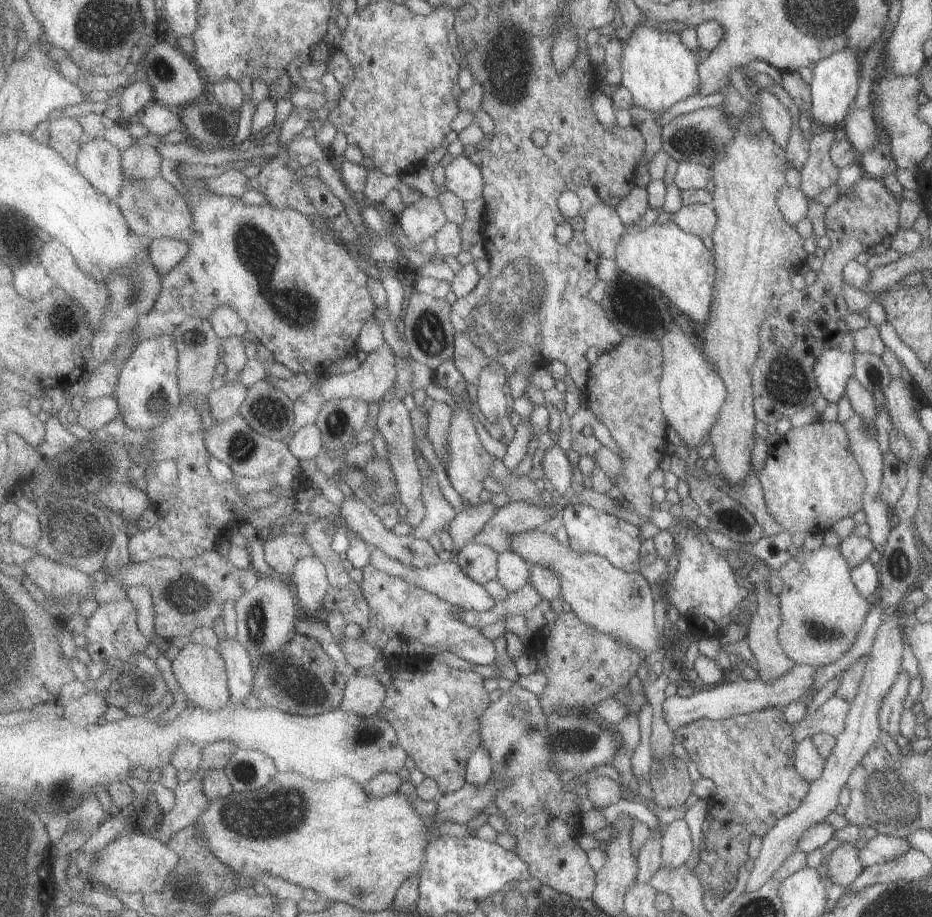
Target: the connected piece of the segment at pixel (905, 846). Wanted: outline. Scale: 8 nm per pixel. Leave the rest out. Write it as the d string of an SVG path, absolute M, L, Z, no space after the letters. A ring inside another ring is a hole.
M877 833L861 850L858 850L859 862L863 868L868 868L873 864L894 860L909 850L911 850L911 846L905 838Z

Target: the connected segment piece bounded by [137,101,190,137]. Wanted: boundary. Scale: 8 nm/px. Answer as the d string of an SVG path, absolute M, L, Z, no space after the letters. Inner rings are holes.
M151 102L137 116L139 117L139 123L143 124L151 134L157 137L169 134L173 130L183 132L186 137L190 136L190 133L185 128L181 113L163 106L159 102Z

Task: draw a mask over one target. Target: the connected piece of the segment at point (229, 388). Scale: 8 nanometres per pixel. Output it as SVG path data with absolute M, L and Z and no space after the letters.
M235 380L235 382L226 381L223 386L213 390L209 399L209 408L213 419L225 422L231 416L240 413L247 392L248 387L241 380Z

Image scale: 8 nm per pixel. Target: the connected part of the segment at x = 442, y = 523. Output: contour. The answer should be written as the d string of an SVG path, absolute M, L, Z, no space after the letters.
M433 472L427 480L424 480L422 498L426 507L426 518L419 526L413 528L410 535L414 538L427 539L433 534L447 530L457 516L457 512L443 496L437 474Z

